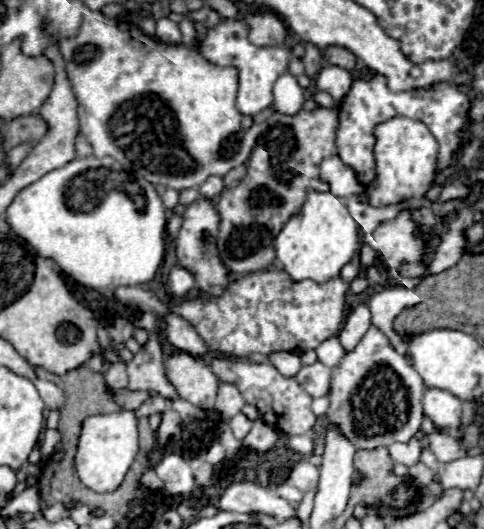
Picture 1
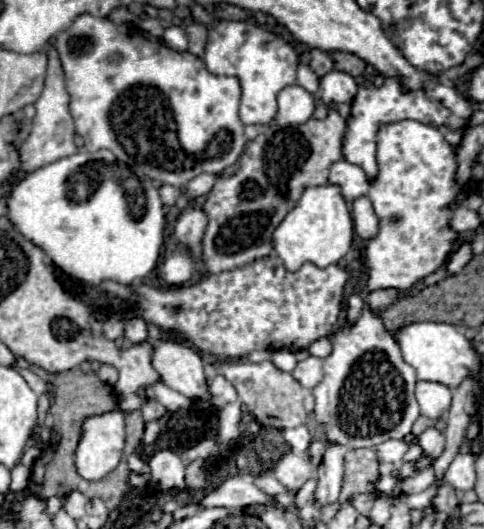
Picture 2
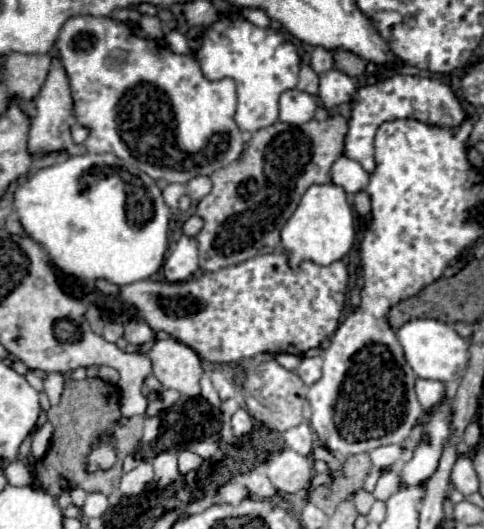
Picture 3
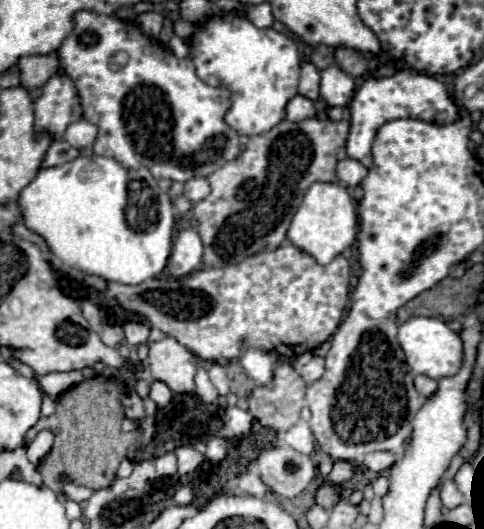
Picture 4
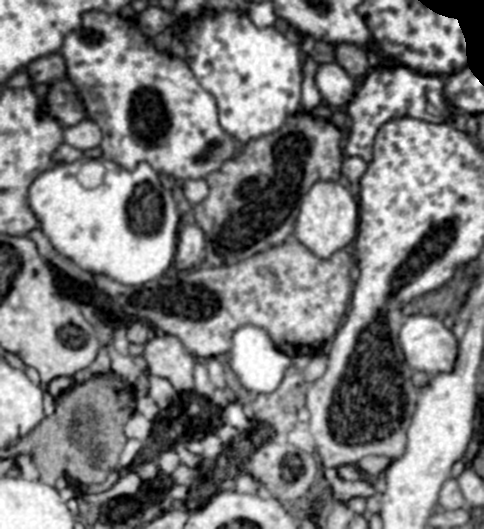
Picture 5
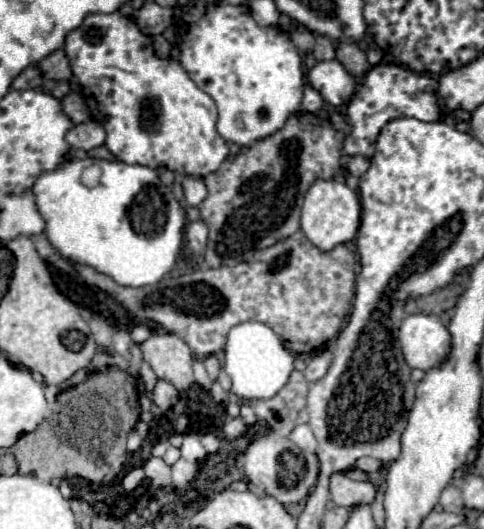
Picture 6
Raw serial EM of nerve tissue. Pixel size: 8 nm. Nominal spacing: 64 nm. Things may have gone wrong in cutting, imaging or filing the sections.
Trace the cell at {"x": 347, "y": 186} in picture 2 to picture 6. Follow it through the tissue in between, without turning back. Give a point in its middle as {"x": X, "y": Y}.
{"x": 358, "y": 165}

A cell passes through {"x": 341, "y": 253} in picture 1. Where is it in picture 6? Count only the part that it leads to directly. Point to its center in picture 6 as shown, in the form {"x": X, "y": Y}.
{"x": 331, "y": 214}

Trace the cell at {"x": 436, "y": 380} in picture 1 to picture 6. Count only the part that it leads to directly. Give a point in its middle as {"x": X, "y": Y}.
{"x": 424, "y": 342}

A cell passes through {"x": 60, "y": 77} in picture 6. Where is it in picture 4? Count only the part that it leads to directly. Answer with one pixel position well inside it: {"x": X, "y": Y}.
{"x": 36, "y": 70}

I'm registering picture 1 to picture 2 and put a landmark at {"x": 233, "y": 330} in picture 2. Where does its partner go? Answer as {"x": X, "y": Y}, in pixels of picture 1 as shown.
{"x": 240, "y": 336}

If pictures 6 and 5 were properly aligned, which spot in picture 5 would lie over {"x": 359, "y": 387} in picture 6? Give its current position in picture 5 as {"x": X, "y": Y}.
{"x": 359, "y": 387}

